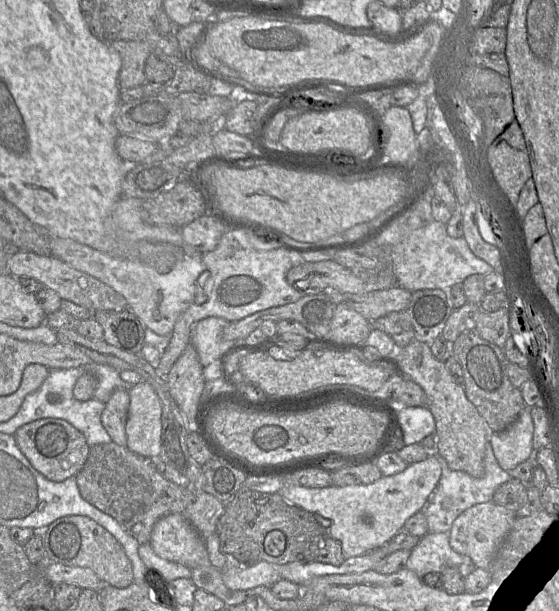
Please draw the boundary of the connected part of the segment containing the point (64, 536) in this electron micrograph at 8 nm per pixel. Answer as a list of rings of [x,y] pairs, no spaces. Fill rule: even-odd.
[[[68,515],[49,524],[43,534],[46,562],[91,569],[102,584],[125,588],[133,582],[133,569],[119,542],[87,516]]]

